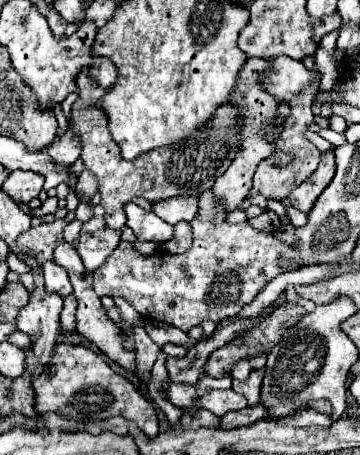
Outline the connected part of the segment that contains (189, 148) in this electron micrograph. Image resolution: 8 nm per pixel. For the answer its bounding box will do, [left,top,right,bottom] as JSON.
[72,72,242,230]

